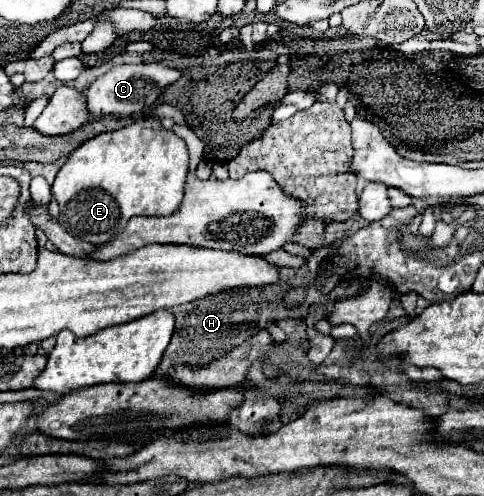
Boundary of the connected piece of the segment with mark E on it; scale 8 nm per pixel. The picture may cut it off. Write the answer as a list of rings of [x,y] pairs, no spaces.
[[[154,118],[134,122],[114,132],[104,132],[92,140],[86,140],[66,158],[62,168],[56,174],[52,184],[52,194],[60,206],[58,222],[72,232],[72,236],[80,236],[80,240],[88,240],[90,244],[102,246],[116,238],[128,224],[132,216],[170,216],[182,204],[184,184],[188,176],[188,148],[180,136],[170,130],[164,130],[162,124]]]

